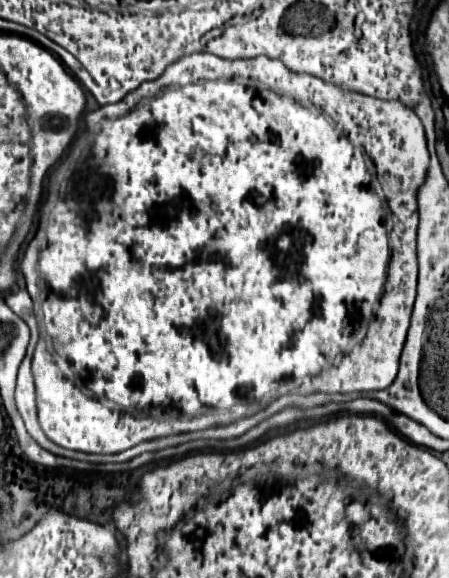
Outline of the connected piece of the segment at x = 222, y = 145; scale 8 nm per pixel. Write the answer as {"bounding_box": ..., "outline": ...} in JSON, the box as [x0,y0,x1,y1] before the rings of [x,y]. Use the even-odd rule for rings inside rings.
{"bounding_box":[20,54,428,454],"outline":[[[212,54],[184,56],[158,80],[144,82],[130,92],[120,104],[108,104],[86,114],[86,132],[72,142],[64,164],[60,164],[50,178],[54,196],[50,206],[47,181],[39,227],[20,264],[38,321],[39,340],[32,358],[32,370],[36,388],[40,386],[36,400],[44,434],[58,446],[70,450],[116,454],[142,440],[204,430],[214,424],[232,422],[232,418],[240,418],[240,414],[254,414],[268,406],[272,398],[278,398],[278,392],[310,394],[320,390],[332,394],[388,388],[398,374],[398,360],[406,342],[417,293],[416,190],[420,182],[424,182],[426,170],[428,150],[424,128],[418,116],[402,102],[344,92],[338,86],[320,82],[320,78],[292,74],[282,62],[270,58],[230,62]],[[374,178],[380,182],[382,194],[374,190]],[[386,208],[392,216],[392,250],[388,248],[388,230],[384,222]],[[376,304],[378,310],[370,312],[372,318],[366,318],[366,322],[370,320],[366,336],[356,344],[354,340],[350,342],[350,336],[354,336],[352,324],[362,318],[362,308],[376,308]],[[148,410],[154,412],[152,418],[144,418]]]}

